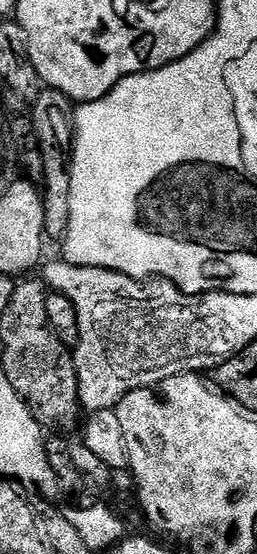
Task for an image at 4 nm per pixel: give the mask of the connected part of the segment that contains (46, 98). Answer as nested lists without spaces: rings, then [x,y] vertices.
[[[44,88],[35,102],[31,103],[32,126],[40,137],[38,149],[44,165],[44,181],[42,195],[45,208],[44,232],[49,239],[63,239],[70,224],[70,147],[74,142],[74,103],[62,92]]]

